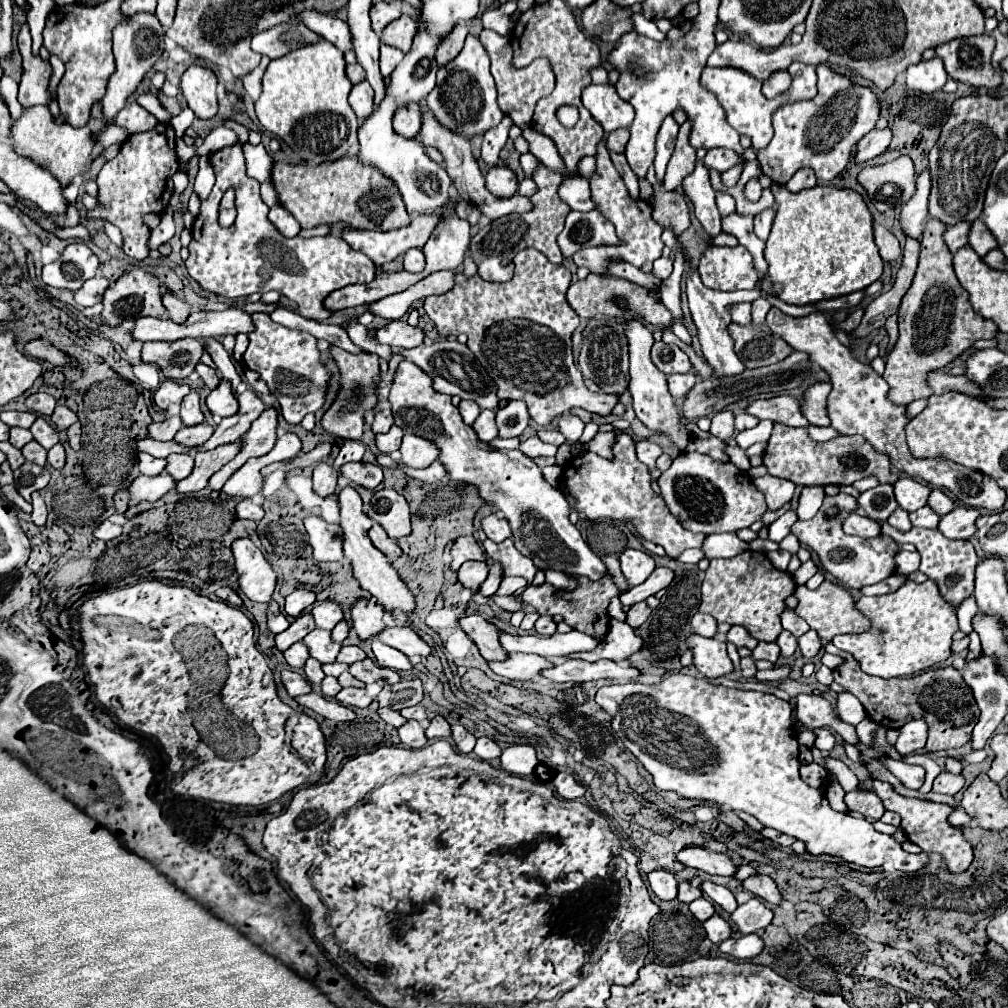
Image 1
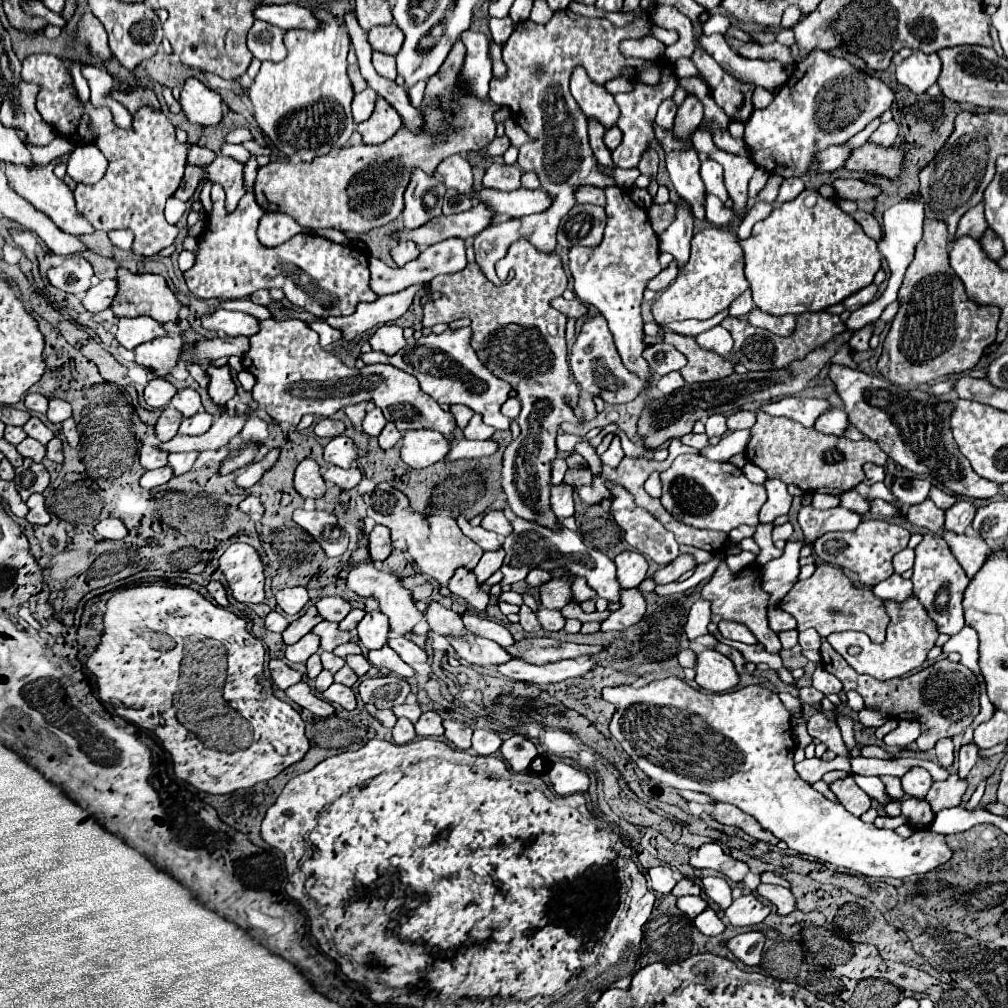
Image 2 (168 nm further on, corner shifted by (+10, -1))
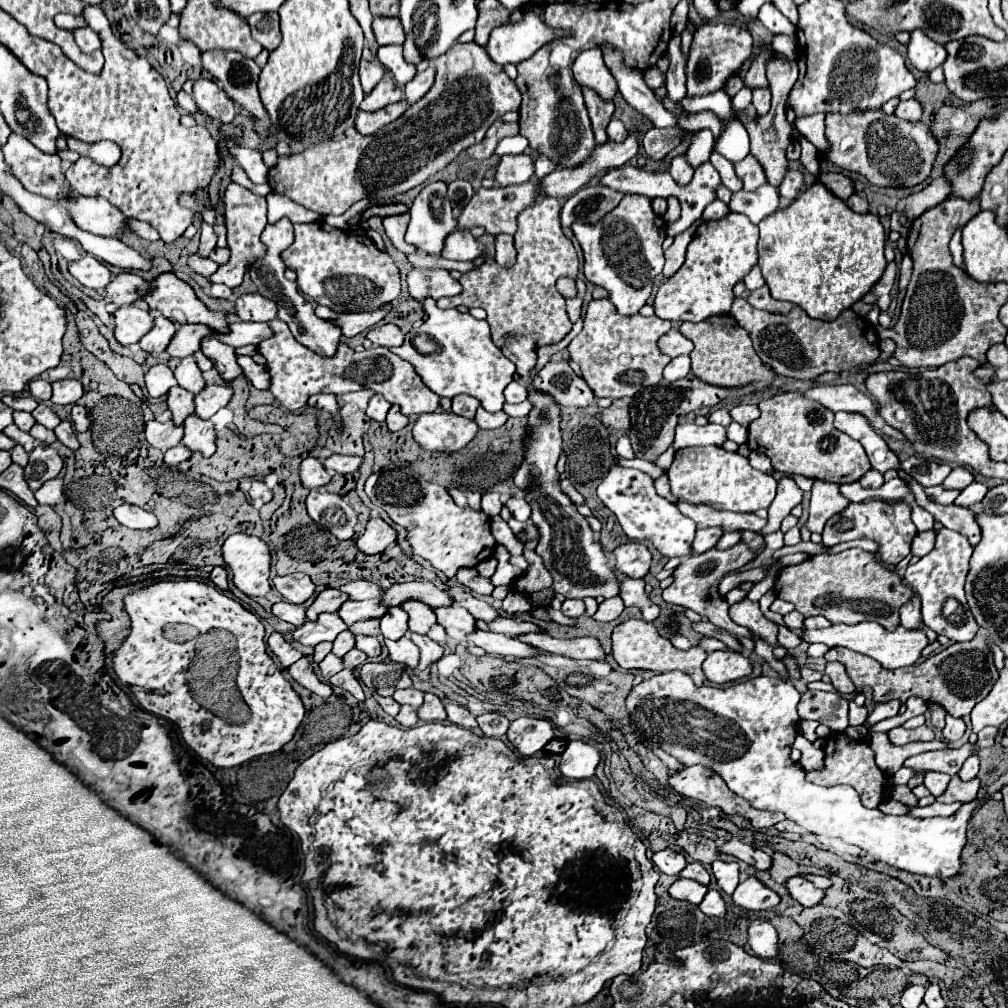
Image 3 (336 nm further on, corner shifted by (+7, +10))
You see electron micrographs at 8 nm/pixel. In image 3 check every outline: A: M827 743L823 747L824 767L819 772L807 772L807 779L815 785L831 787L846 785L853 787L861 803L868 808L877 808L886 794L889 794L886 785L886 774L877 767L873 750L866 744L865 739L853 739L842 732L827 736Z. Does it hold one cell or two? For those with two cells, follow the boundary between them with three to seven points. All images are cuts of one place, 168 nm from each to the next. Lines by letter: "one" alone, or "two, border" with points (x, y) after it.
A: one

